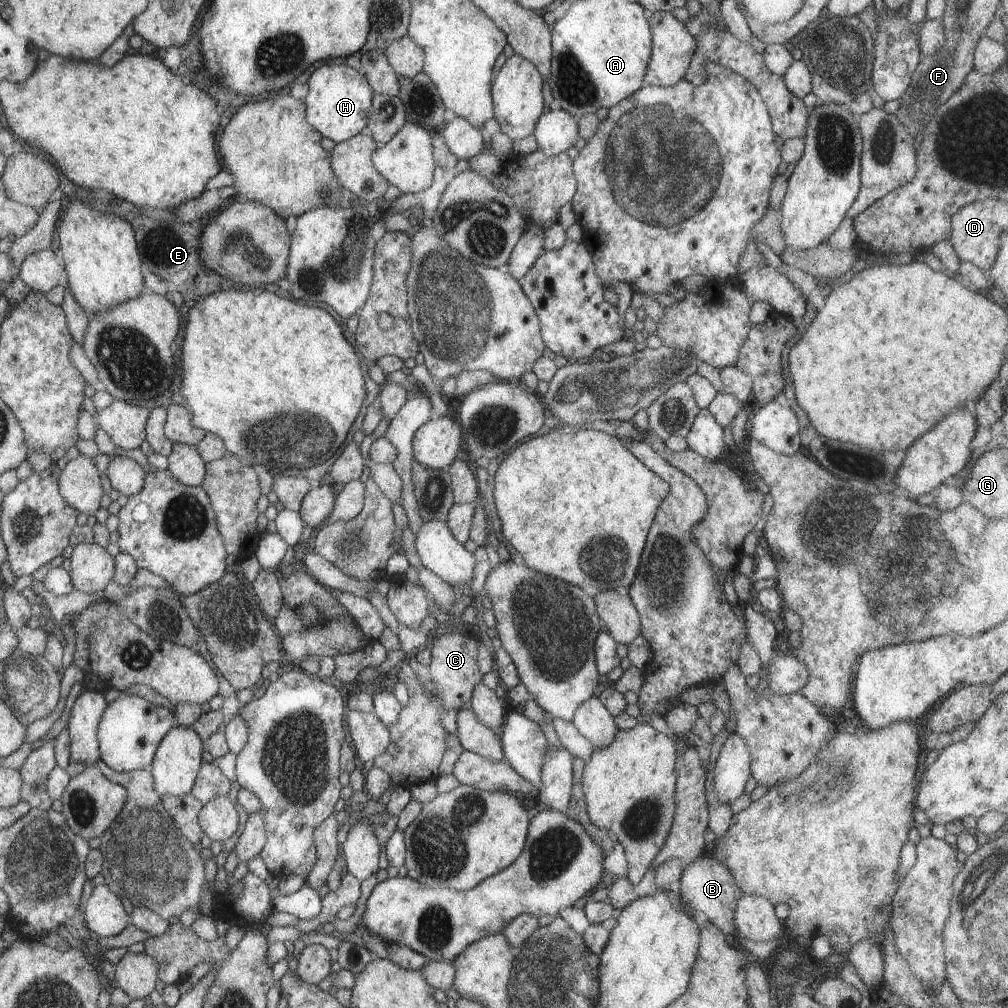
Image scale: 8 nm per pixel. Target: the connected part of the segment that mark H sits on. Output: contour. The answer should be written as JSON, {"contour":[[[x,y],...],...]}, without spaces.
{"contour":[[[324,64],[312,72],[307,78],[306,84],[309,91],[303,98],[307,105],[309,124],[324,135],[331,144],[354,138],[358,134],[365,133],[368,119],[372,112],[372,90],[367,77],[347,65]]]}

